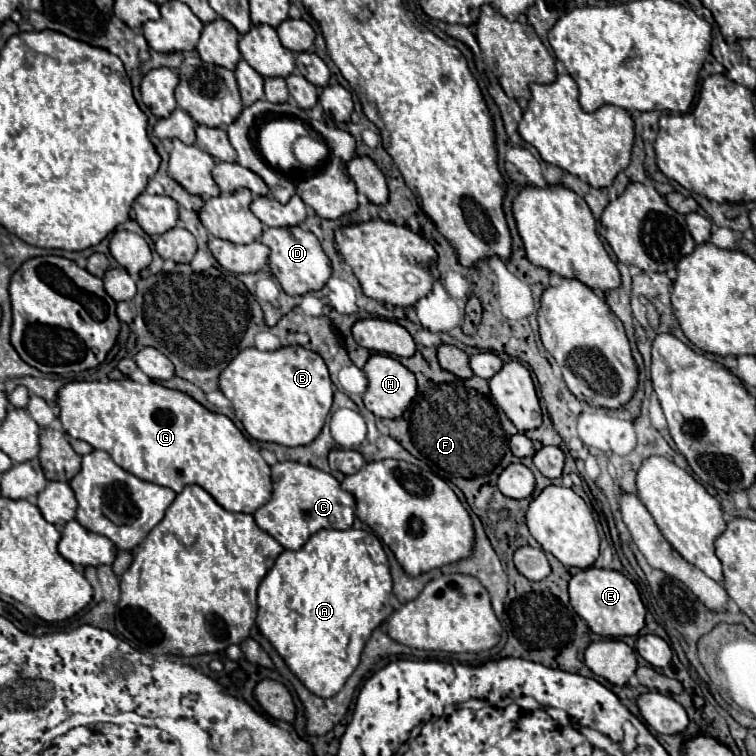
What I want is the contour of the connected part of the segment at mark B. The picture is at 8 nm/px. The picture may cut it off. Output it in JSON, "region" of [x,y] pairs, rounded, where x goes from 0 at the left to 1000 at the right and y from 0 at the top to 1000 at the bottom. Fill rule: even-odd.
{"region":[[[399,458],[368,460],[362,466],[323,460],[291,495],[288,511],[336,582],[373,590],[410,587],[431,558],[442,521],[426,471]]]}

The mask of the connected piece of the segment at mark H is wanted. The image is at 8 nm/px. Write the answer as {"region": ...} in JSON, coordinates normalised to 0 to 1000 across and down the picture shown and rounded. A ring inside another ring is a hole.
{"region":[[[495,468],[481,495],[487,500],[481,537],[500,553],[529,553],[550,521],[548,495],[511,468]]]}

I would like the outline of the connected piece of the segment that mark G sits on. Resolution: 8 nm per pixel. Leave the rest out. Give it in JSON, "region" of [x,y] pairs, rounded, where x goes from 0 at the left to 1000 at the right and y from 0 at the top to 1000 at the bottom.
{"region":[[[172,500],[135,505],[93,505],[77,519],[79,556],[85,569],[103,582],[116,585],[122,593],[138,595],[148,608],[167,624],[204,638],[230,651],[241,651],[249,640],[267,643],[294,672],[304,677],[336,680],[360,656],[357,616],[347,608],[344,598],[323,579],[302,550],[272,542],[267,534],[254,529],[249,521],[217,513],[206,505],[183,508]]]}

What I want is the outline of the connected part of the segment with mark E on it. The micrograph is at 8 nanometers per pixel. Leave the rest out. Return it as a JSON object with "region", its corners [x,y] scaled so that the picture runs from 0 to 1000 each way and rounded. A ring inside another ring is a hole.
{"region":[[[778,751],[767,754],[751,770],[751,788],[754,799],[762,812],[778,825],[778,831],[799,844],[820,844],[820,841],[841,841],[852,831],[852,799],[841,775],[812,754],[794,754]]]}

